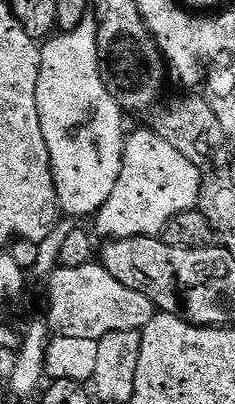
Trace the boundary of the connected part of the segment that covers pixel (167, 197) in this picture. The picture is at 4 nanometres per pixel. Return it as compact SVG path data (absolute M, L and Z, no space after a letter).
M144 130L126 137L123 142L123 160L120 162L117 184L109 194L107 201L100 206L93 217L94 231L100 232L103 238L118 238L120 236L159 236L164 225L171 217L181 212L190 212L199 200L199 181L201 179L200 165L193 163L185 154L177 154L165 138L156 132Z

